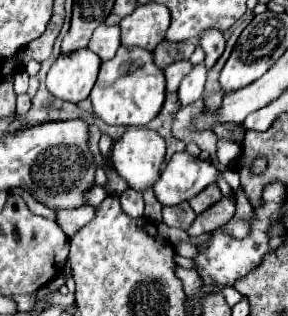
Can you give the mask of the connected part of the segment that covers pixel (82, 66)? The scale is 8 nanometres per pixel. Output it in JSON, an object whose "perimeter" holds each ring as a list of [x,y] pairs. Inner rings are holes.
{"perimeter":[[[90,49],[60,55],[46,75],[46,87],[54,97],[78,103],[90,95],[100,63],[100,57]]]}

